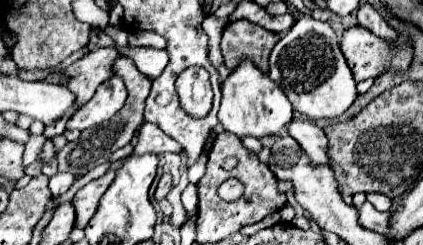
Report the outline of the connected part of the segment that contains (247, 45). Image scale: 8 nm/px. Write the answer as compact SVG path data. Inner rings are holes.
M248 20L230 22L222 34L222 56L228 70L234 70L238 62L252 60L264 74L268 70L268 56L282 34L270 32Z

